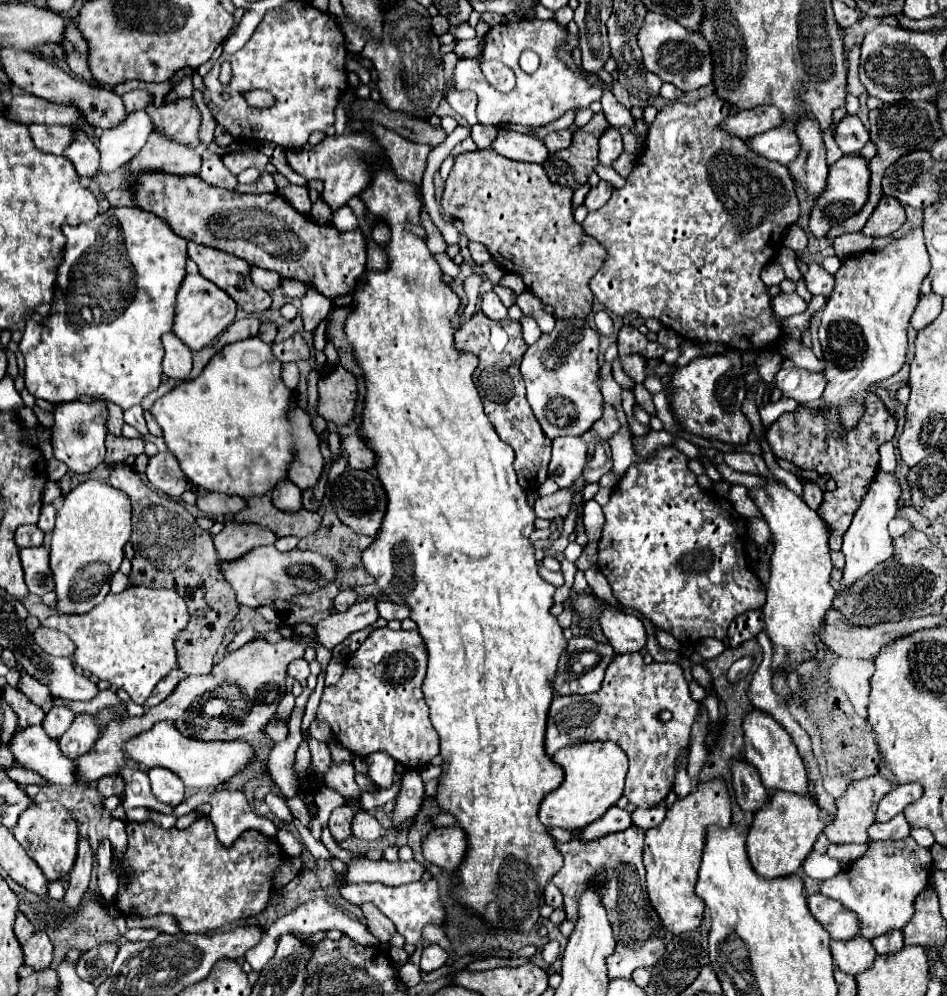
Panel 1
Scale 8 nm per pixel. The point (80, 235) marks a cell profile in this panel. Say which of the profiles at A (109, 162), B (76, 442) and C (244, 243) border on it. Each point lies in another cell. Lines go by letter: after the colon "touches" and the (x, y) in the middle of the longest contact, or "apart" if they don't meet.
A: apart
B: touches (67, 401)
C: touches (163, 220)

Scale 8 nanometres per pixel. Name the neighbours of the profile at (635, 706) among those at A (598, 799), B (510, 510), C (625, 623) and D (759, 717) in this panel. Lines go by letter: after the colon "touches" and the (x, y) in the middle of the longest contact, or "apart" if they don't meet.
A: touches (603, 740)
B: touches (545, 729)
C: touches (630, 652)
D: apart

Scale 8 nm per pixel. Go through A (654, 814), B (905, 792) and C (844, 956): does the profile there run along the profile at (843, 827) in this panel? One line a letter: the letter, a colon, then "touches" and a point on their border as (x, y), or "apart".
A: apart
B: touches (879, 803)
C: apart

